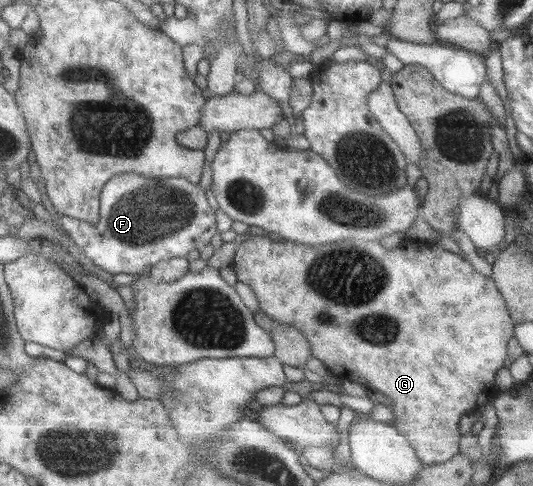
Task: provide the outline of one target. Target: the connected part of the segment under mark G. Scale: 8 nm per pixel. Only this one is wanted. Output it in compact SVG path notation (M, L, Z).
M253 235L246 237L236 248L234 261L231 264L238 277L237 281L247 283L259 298L262 310L273 318L273 321L293 326L300 330L311 346L312 356L322 361L331 373L342 379L348 379L374 391L379 391L388 398L394 419L392 425L407 438L409 445L415 450L415 455L424 465L443 463L458 453L458 443L461 435L457 430L457 422L463 414L477 412L501 392L494 384L495 373L503 367L507 357L507 341L513 335L513 321L509 315L502 295L497 291L495 282L481 276L473 270L462 257L449 252L436 243L422 242L408 236L393 249L387 251L379 243L363 243L363 241L341 241L333 245L307 247L295 245L291 241L273 242L267 236Z

